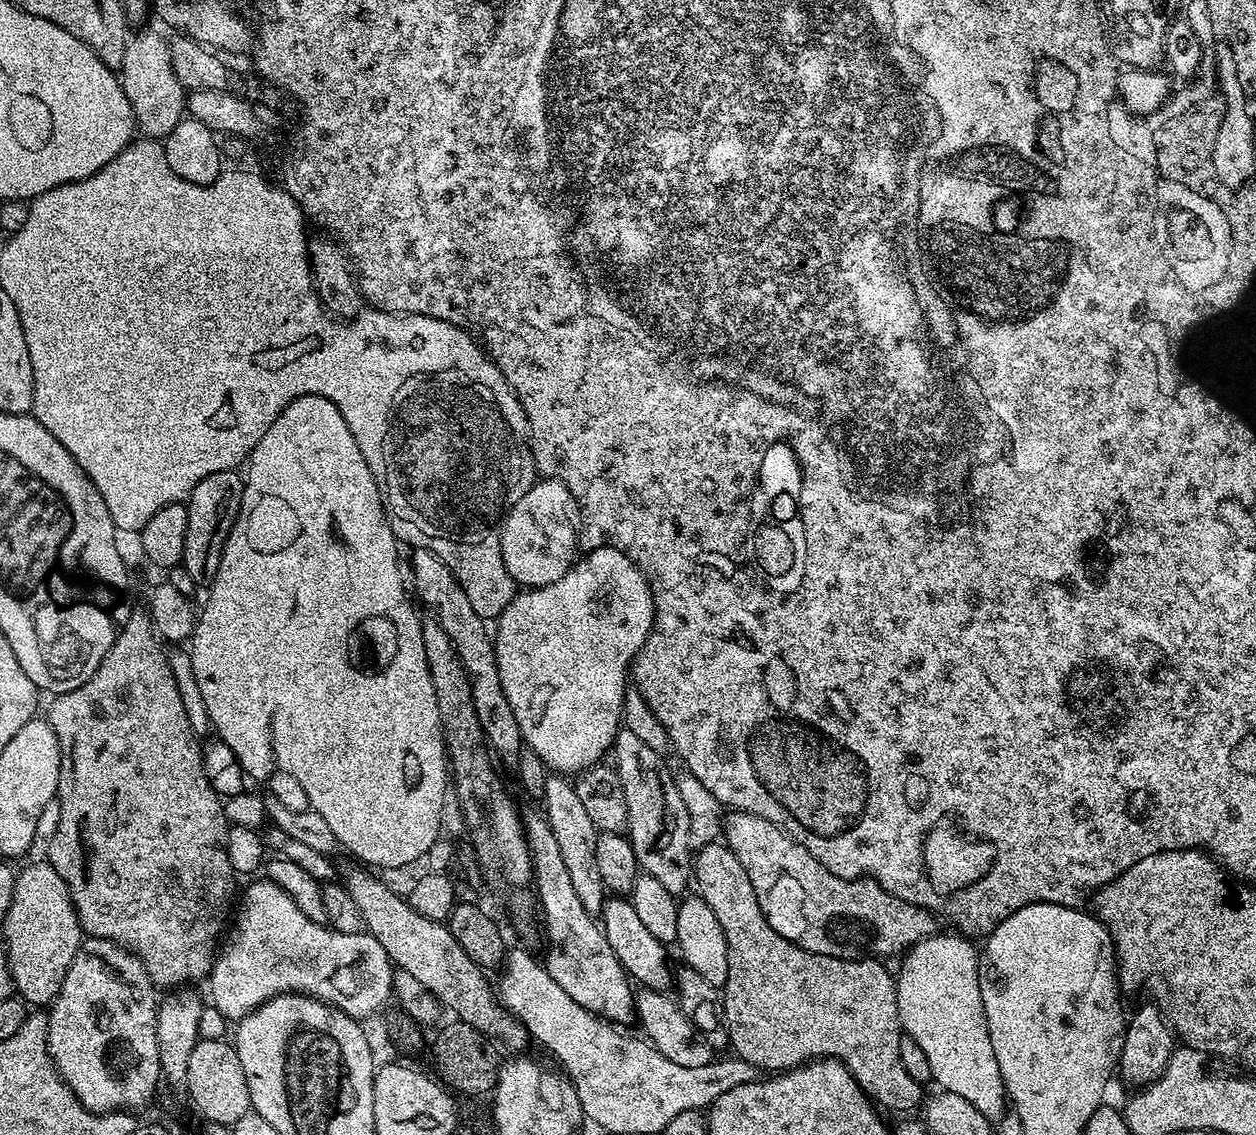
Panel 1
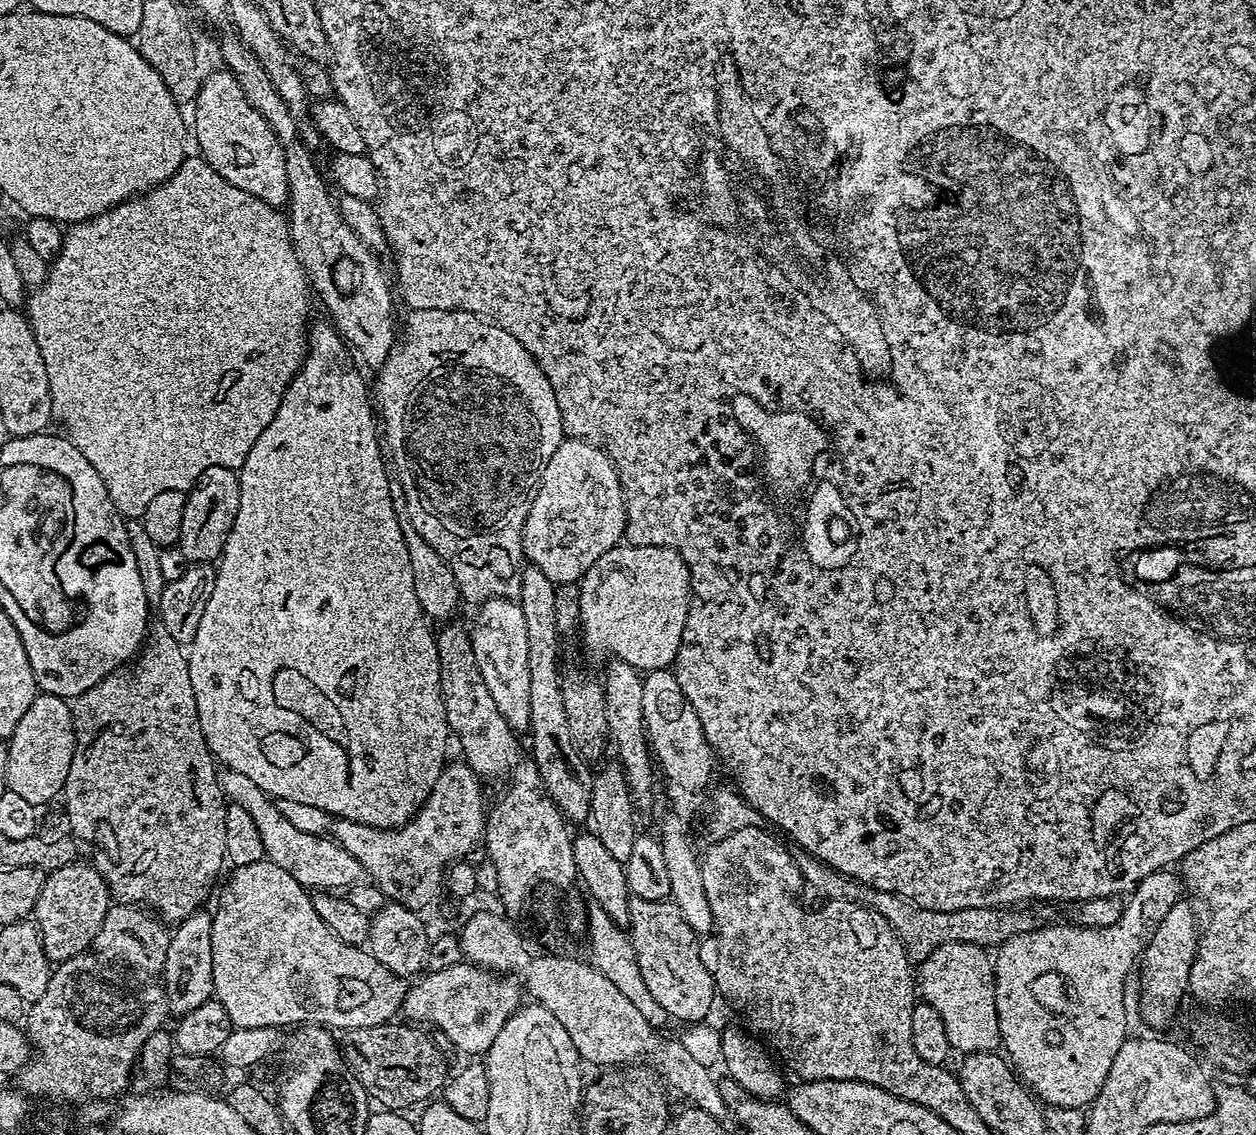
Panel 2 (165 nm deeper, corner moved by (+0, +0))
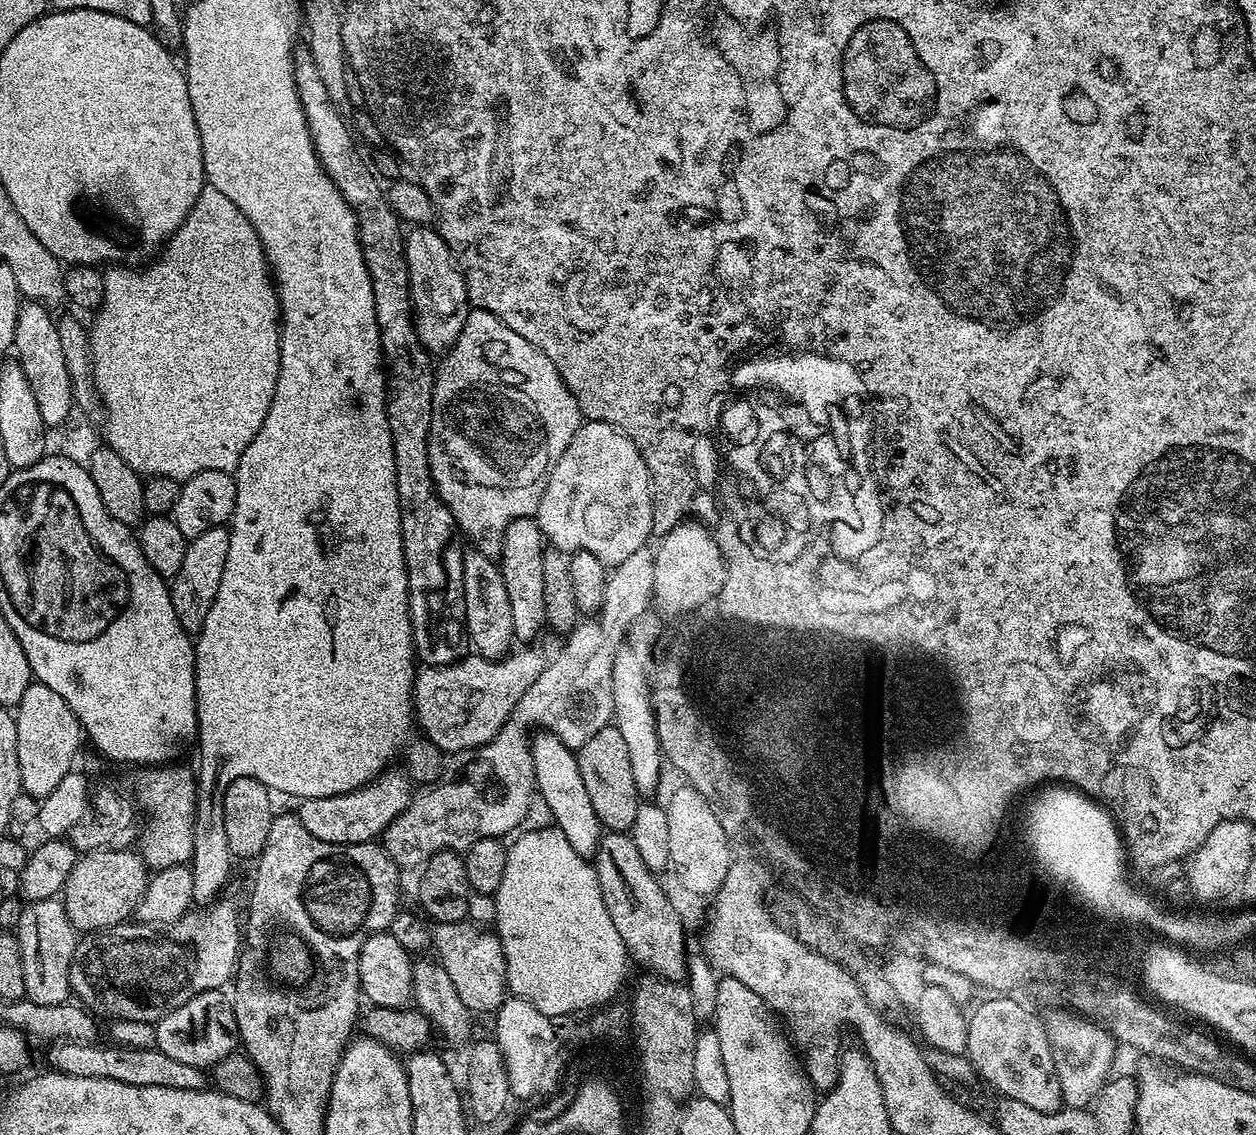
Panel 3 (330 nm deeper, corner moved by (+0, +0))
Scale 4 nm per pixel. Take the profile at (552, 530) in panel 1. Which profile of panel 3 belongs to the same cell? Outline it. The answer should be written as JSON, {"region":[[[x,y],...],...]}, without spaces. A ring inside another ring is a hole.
{"region":[[[588,420],[570,438],[570,446],[546,477],[542,502],[535,510],[534,519],[540,533],[553,549],[565,554],[589,552],[605,566],[626,561],[634,550],[649,543],[652,531],[652,475],[646,462],[625,432],[601,420]]]}

